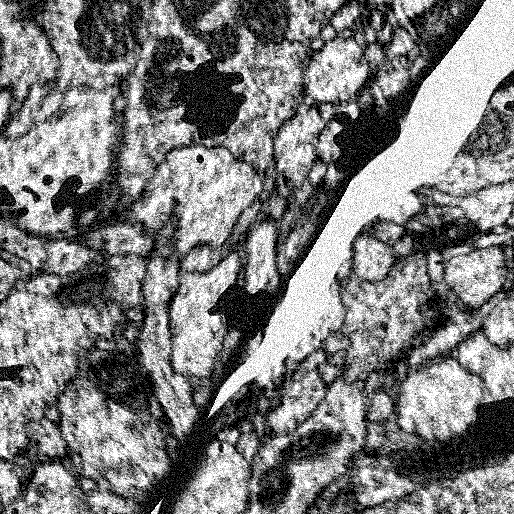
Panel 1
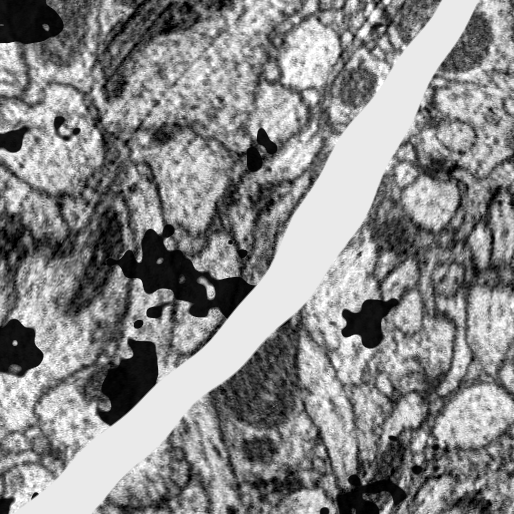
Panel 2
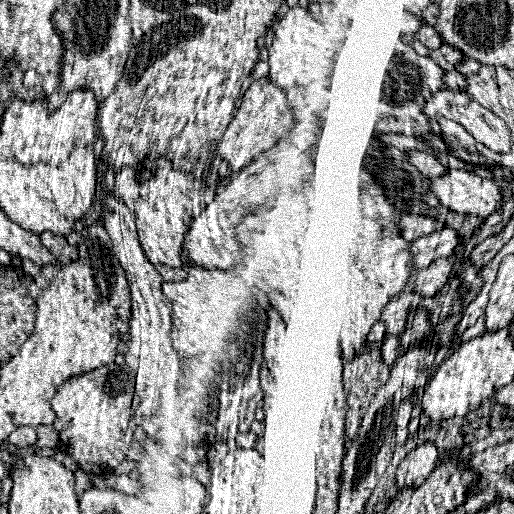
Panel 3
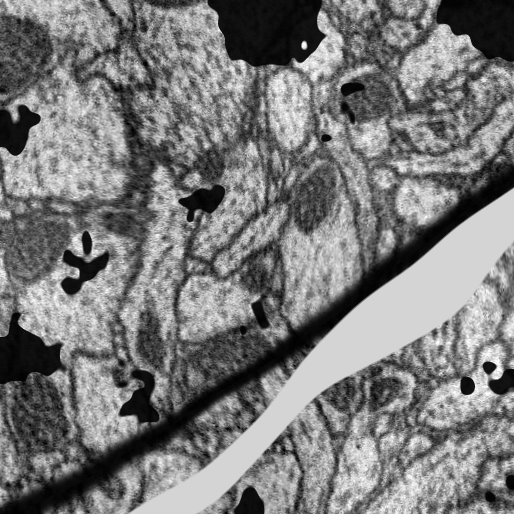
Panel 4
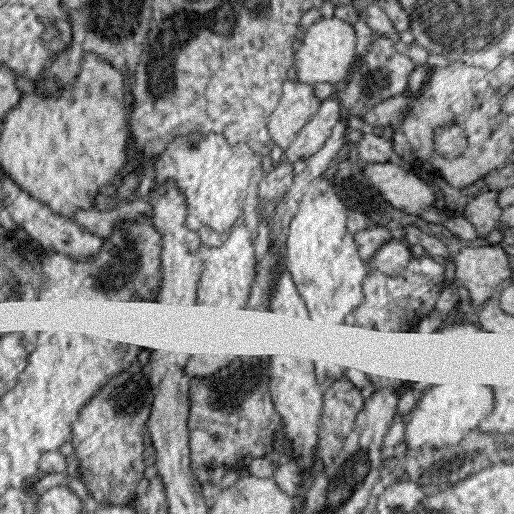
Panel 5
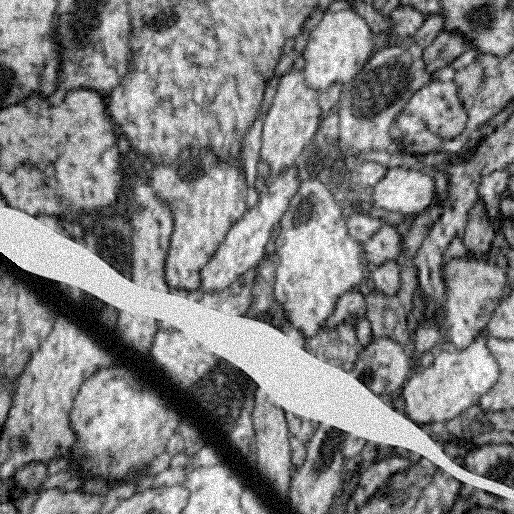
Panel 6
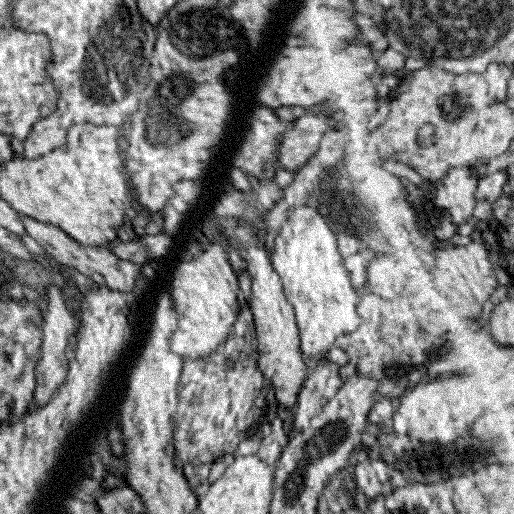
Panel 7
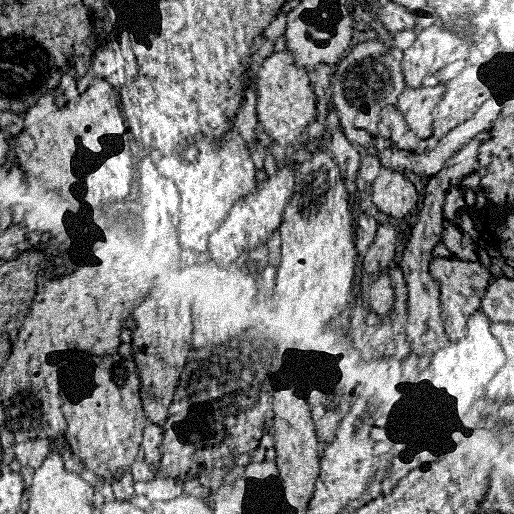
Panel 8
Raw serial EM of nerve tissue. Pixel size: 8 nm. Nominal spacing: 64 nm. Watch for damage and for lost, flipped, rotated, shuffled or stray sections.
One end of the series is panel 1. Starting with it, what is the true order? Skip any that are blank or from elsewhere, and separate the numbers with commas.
1, 7, 5, 2, 3, 6, 8, 4

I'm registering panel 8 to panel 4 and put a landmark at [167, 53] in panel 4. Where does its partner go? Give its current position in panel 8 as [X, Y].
[159, 44]

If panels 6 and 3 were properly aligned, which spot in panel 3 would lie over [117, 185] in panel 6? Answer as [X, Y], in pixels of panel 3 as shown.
[93, 189]

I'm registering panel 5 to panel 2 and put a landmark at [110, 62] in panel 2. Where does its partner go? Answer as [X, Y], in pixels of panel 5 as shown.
[160, 47]

